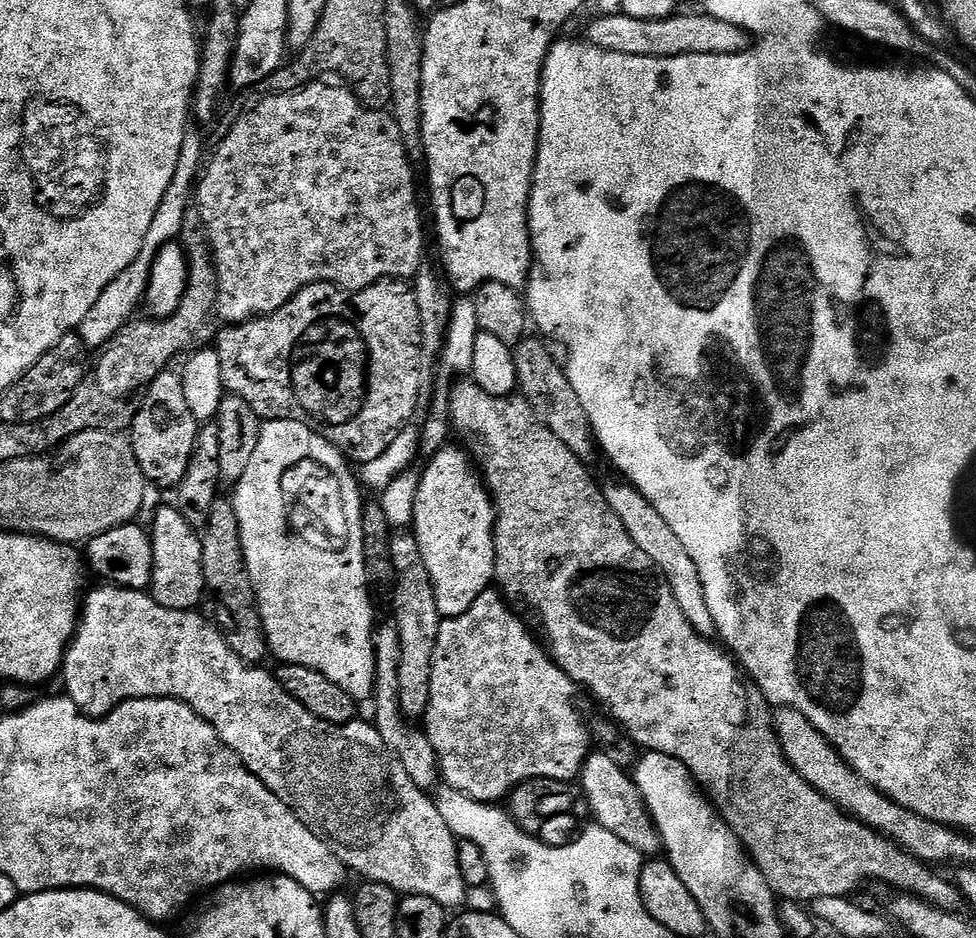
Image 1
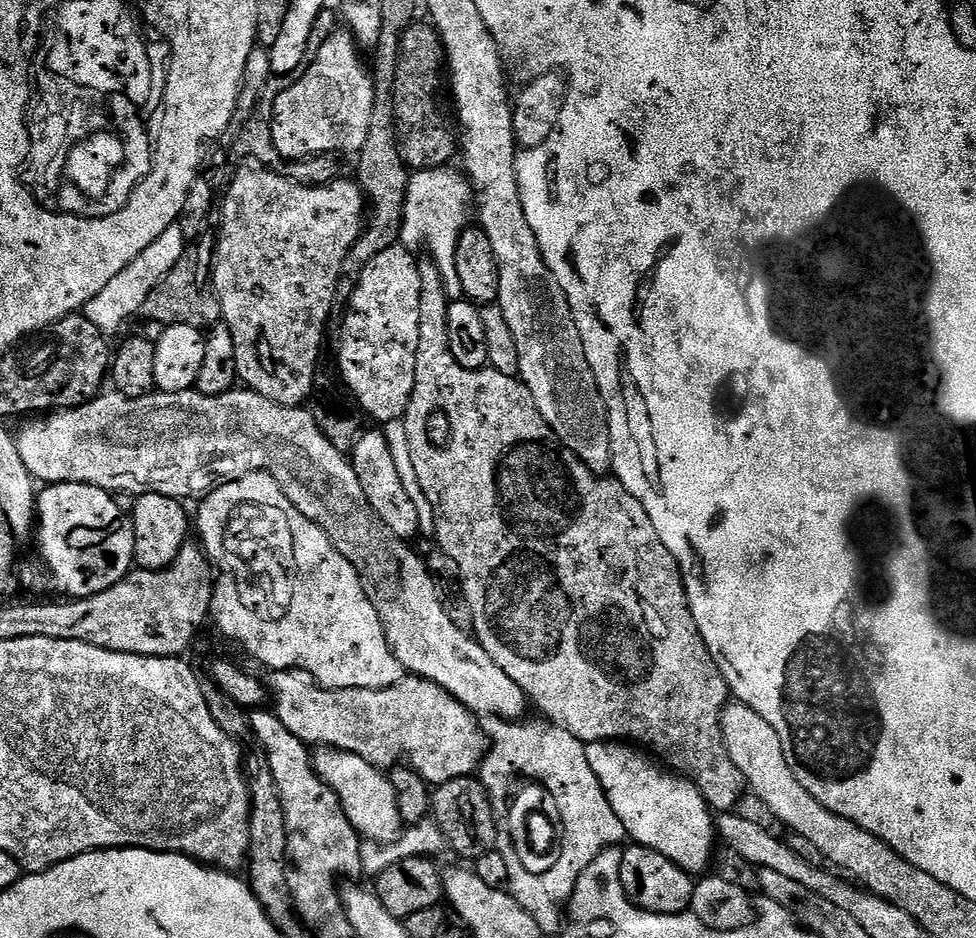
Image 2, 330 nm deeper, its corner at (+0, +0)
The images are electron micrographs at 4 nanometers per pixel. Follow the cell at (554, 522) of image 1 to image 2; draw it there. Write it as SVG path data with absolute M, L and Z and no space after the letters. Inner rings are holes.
M431 258L419 261L422 278L422 294L418 310L418 362L414 378L414 394L410 398L410 406L402 417L406 426L407 441L410 442L411 461L414 462L415 473L418 474L419 485L430 500L434 510L436 523L435 543L440 545L454 562L458 562L460 585L464 588L464 597L470 606L472 615L472 632L476 641L506 670L506 675L524 691L524 695L541 712L543 719L557 728L574 734L584 745L595 740L628 741L636 746L643 746L653 757L661 756L671 771L688 777L699 788L713 813L723 814L733 811L740 799L746 794L746 785L742 770L734 766L730 754L722 738L720 719L724 709L730 703L728 683L724 677L725 669L710 654L698 626L694 622L694 614L690 610L690 597L684 589L684 575L680 573L680 564L666 550L662 538L658 538L658 530L654 530L654 522L650 522L650 514L626 489L619 480L597 474L590 470L568 449L550 430L546 418L538 414L538 406L534 406L534 394L525 386L524 381L502 374L492 367L478 370L466 370L454 362L454 354L450 354L448 331L446 330L446 314L450 303L449 293L444 290L442 274L436 261ZM436 408L440 416L448 416L452 420L452 444L444 448L444 442L431 445L426 434L426 414Z

